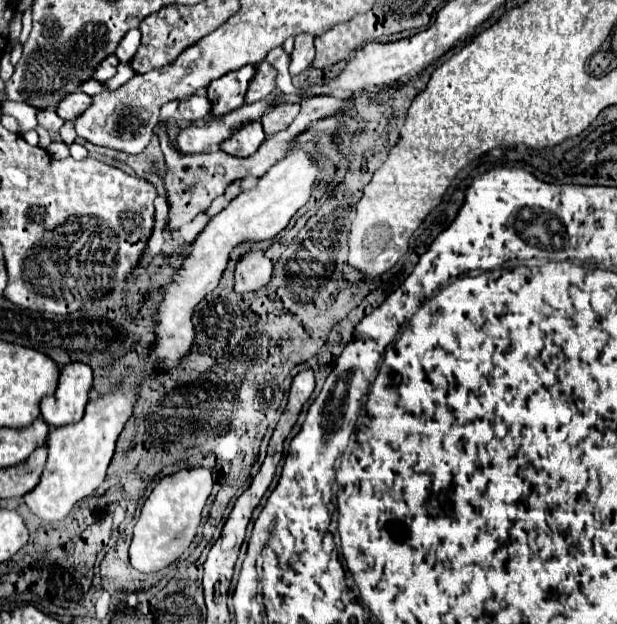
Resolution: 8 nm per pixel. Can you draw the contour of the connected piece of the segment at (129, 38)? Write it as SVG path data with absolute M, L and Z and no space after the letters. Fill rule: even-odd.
M131 29L127 31L127 35L123 37L123 41L119 43L119 47L115 49L115 57L121 63L129 63L135 55L135 51L139 49L139 41L141 41L141 31L139 29Z

